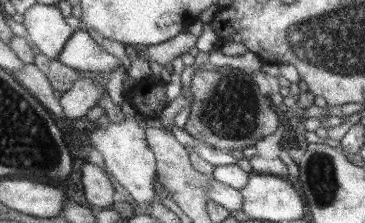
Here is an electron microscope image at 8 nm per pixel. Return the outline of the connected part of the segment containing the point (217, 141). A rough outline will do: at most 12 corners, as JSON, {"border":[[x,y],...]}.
{"border":[[200,67],[182,129],[241,151],[273,133],[277,115],[253,78]]}

